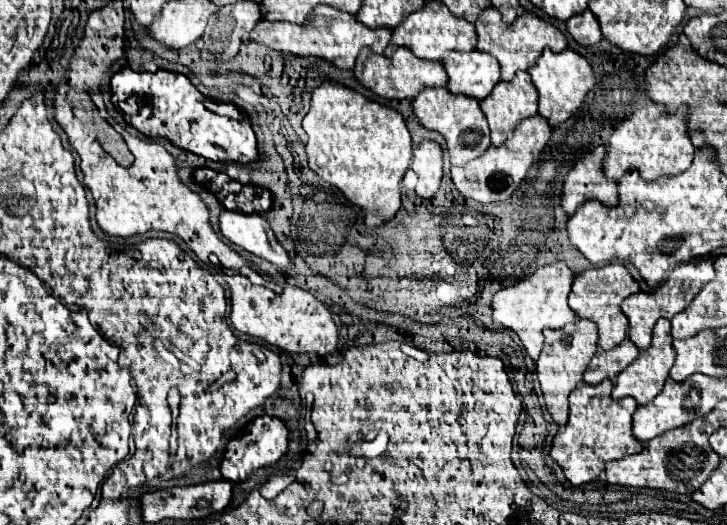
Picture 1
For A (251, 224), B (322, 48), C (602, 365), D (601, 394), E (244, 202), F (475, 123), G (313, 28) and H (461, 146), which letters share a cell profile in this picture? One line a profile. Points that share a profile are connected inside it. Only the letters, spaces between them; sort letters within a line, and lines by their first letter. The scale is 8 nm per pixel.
A
B G
C
D
E
F H

